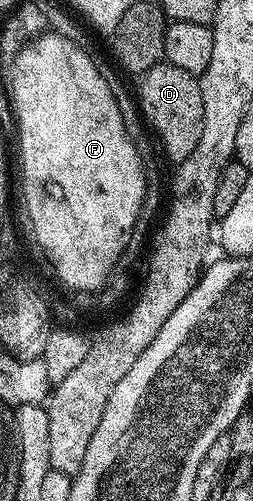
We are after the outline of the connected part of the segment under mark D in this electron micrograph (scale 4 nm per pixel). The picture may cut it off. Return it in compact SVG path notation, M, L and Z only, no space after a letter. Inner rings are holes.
M161 63L150 67L139 81L138 108L151 132L160 136L163 156L173 163L184 161L198 147L198 139L202 139L202 91L198 78L190 71L182 71L182 67Z

